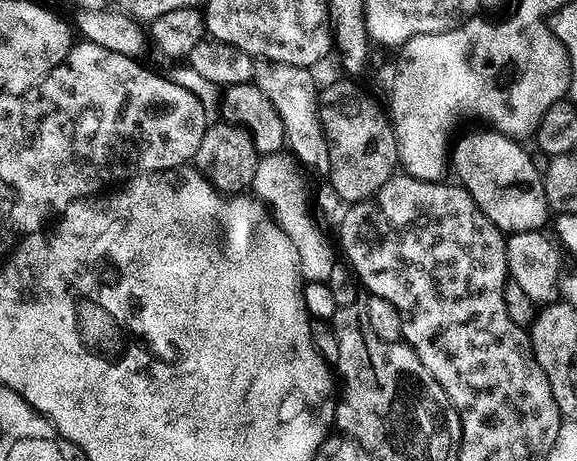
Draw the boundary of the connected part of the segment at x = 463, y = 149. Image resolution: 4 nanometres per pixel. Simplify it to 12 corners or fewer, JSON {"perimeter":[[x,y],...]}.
{"perimeter":[[497,130],[452,144],[452,172],[503,234],[548,205],[533,155]]}

